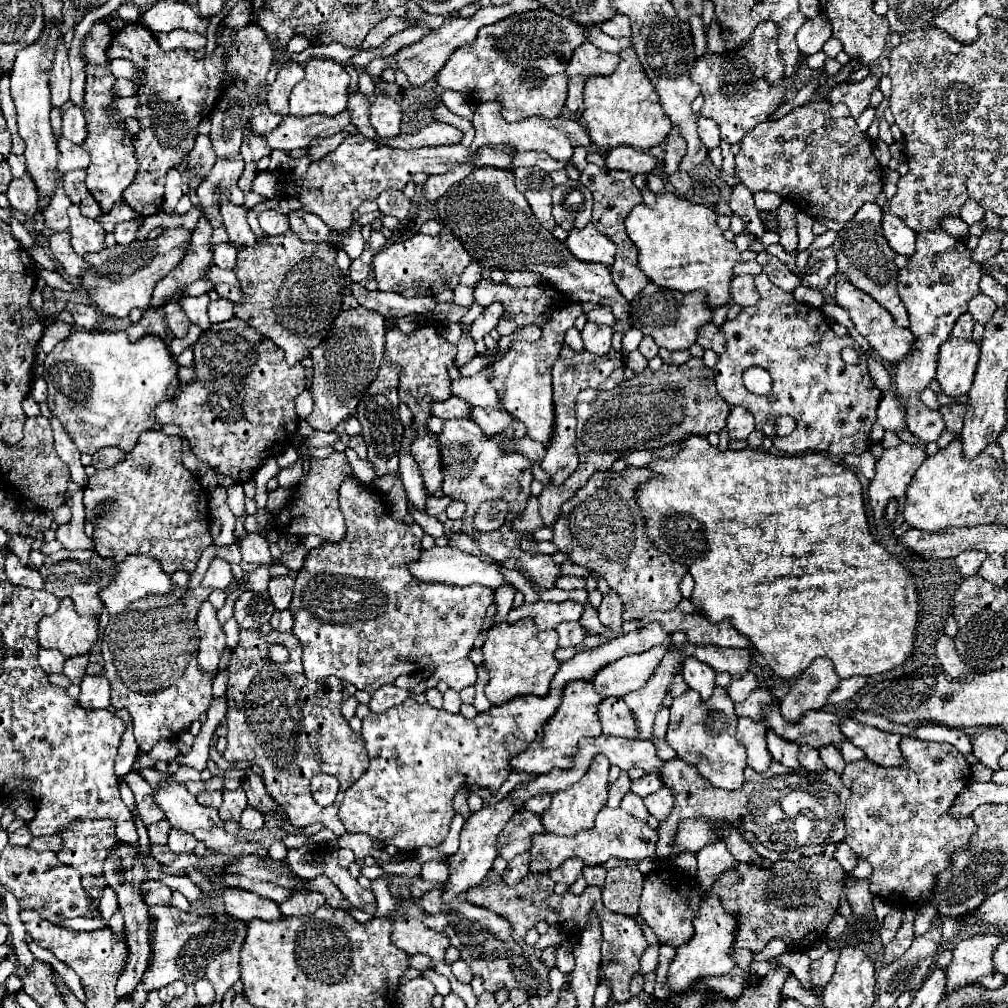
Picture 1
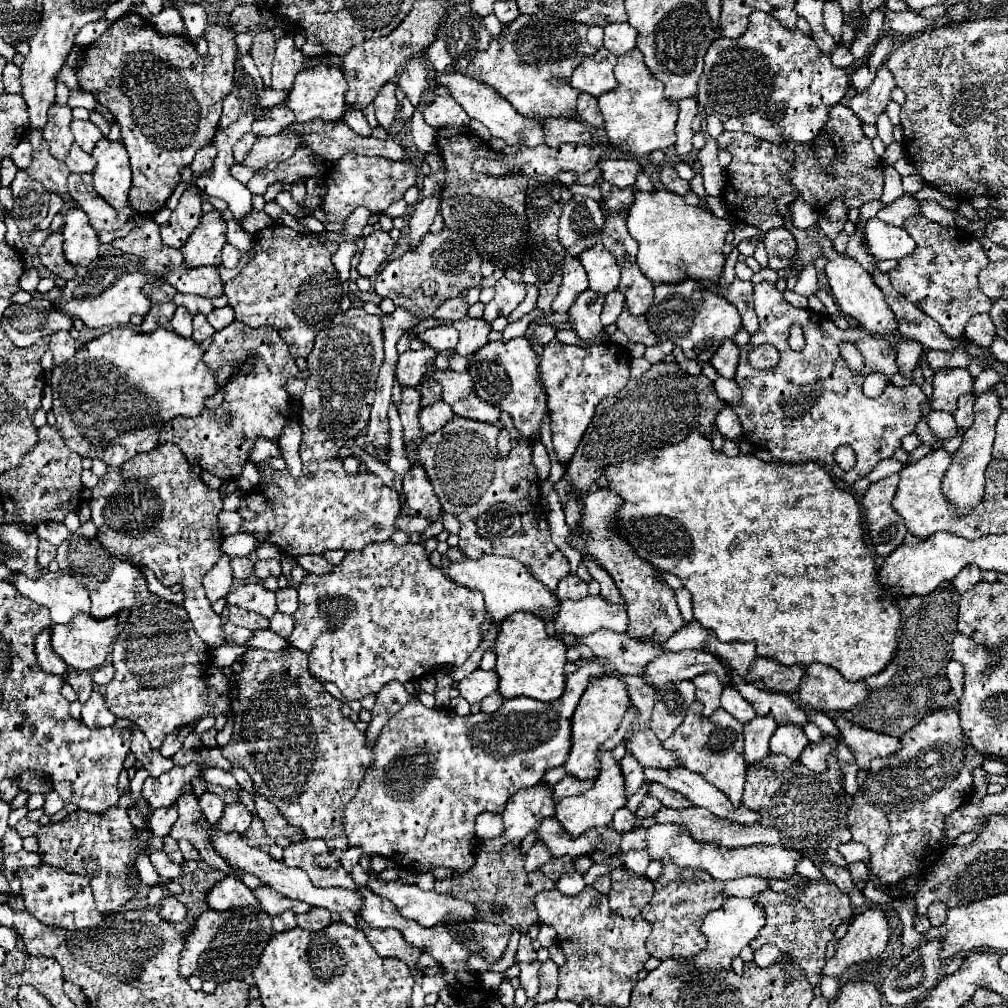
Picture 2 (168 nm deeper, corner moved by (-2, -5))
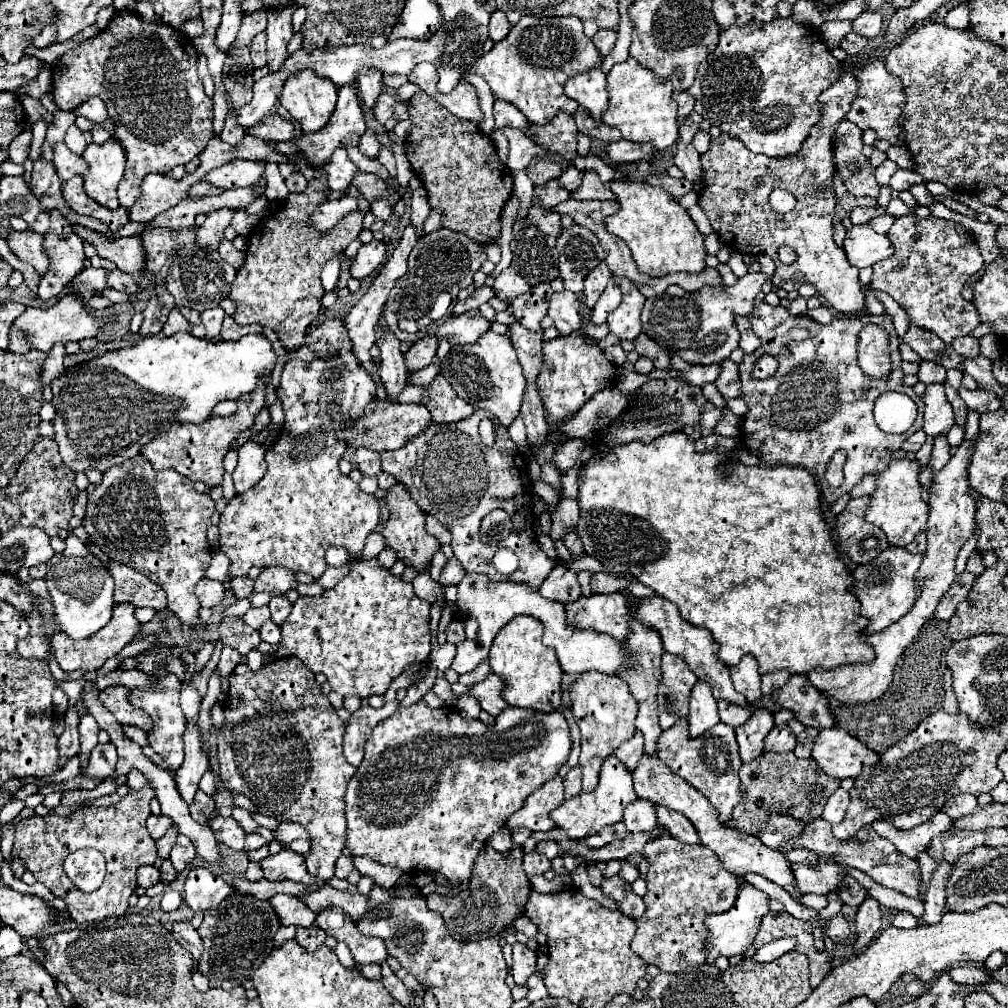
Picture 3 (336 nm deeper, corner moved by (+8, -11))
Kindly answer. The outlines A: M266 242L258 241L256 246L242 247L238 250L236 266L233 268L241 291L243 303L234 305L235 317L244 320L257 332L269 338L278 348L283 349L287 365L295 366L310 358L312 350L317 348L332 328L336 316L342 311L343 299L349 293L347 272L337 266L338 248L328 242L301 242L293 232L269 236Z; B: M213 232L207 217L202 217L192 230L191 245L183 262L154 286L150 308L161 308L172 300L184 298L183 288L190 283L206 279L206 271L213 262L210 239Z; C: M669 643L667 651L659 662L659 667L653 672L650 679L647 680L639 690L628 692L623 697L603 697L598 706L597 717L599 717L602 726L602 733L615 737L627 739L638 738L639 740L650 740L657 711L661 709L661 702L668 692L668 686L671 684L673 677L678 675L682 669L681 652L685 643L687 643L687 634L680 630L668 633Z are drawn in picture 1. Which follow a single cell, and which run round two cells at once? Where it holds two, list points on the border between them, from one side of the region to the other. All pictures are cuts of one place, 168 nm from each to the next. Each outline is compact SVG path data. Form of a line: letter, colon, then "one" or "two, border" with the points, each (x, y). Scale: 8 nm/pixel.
A: one
B: one
C: two, border (622, 697), (637, 728), (637, 737)

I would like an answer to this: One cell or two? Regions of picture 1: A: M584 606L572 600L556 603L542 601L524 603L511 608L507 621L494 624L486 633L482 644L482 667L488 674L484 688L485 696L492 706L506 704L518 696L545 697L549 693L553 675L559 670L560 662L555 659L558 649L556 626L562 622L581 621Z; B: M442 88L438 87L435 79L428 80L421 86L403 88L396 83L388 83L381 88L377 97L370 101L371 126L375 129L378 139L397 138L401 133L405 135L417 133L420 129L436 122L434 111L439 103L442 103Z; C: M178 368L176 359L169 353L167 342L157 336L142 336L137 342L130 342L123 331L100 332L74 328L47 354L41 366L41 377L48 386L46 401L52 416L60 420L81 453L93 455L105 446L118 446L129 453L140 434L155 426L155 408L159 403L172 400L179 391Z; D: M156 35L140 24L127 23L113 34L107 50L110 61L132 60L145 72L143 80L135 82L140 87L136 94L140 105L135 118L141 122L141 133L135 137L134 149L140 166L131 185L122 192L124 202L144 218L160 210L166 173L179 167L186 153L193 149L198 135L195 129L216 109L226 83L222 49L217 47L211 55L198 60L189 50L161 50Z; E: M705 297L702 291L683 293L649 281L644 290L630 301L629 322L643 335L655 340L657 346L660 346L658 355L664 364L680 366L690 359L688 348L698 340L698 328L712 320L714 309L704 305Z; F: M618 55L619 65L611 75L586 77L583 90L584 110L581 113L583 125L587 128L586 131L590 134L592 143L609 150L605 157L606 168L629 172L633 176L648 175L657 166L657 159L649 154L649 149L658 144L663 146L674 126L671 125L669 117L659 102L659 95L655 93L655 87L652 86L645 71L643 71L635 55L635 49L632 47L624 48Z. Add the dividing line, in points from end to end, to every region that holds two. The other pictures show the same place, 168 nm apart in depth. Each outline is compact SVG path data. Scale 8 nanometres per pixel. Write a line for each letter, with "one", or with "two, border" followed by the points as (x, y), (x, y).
A: two, border (507, 621), (513, 622), (523, 617), (530, 617), (539, 629), (554, 629)
B: two, border (381, 92), (387, 94), (400, 108), (400, 130), (402, 132)
C: one
D: one
E: two, border (660, 348), (664, 347), (671, 351), (687, 349)
F: two, border (609, 150), (617, 145), (624, 144), (647, 151)

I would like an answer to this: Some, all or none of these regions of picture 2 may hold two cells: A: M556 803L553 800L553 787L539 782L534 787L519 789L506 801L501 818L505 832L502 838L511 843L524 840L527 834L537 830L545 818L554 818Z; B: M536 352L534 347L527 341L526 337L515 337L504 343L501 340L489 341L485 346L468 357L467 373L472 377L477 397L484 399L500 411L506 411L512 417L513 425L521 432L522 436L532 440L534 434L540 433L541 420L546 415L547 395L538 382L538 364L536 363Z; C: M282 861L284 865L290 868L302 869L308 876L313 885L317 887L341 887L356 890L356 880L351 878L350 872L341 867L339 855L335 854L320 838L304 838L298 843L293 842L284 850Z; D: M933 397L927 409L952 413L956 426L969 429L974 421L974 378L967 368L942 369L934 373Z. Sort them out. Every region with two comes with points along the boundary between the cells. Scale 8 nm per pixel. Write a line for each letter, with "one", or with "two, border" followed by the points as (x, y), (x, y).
A: one
B: one
C: one
D: two, border (971, 393), (966, 392), (958, 398), (957, 406), (953, 413)

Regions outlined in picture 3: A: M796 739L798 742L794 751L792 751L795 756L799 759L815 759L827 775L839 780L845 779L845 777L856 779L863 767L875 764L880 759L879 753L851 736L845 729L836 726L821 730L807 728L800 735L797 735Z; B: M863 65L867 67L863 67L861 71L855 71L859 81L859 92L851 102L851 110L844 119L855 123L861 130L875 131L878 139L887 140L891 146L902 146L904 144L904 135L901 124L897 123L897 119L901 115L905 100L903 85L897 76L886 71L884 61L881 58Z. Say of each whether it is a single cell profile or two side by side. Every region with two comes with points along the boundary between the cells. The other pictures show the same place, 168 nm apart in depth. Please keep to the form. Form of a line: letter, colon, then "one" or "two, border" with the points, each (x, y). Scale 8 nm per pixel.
A: two, border (818, 730), (810, 750), (811, 757)
B: one

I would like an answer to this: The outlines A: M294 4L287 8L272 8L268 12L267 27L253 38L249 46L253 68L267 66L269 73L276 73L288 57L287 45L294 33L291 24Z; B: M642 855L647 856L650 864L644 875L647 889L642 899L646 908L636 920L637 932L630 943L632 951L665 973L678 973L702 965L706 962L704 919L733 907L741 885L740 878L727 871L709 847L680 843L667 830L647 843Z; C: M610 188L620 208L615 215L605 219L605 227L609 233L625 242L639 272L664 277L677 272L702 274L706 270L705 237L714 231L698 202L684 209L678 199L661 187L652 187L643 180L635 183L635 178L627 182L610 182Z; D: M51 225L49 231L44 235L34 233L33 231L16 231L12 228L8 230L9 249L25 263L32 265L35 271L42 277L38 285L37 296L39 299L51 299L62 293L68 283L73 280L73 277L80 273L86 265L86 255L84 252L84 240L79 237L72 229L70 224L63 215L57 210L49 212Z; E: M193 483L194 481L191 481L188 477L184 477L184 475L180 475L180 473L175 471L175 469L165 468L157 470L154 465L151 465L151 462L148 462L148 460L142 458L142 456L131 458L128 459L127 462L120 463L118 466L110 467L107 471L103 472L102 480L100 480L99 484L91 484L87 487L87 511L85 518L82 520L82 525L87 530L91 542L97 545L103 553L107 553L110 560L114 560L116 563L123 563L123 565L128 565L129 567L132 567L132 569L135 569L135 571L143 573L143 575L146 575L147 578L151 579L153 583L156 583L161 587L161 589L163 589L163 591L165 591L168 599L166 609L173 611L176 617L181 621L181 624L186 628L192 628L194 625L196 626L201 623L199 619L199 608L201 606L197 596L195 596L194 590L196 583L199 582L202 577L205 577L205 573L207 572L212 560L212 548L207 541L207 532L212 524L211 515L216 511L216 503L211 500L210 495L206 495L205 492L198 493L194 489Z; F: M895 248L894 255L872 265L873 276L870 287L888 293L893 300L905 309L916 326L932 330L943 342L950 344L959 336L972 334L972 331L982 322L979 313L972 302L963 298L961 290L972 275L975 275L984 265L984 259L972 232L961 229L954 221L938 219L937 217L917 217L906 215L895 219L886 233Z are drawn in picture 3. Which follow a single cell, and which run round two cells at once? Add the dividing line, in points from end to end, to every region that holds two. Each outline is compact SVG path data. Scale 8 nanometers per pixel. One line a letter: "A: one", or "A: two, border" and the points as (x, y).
A: two, border (265, 32), (265, 49), (266, 65)
B: one
C: two, border (686, 209), (686, 213), (696, 228), (706, 235)
D: two, border (44, 235), (42, 246), (48, 255), (48, 268), (42, 276)
E: one
F: one

